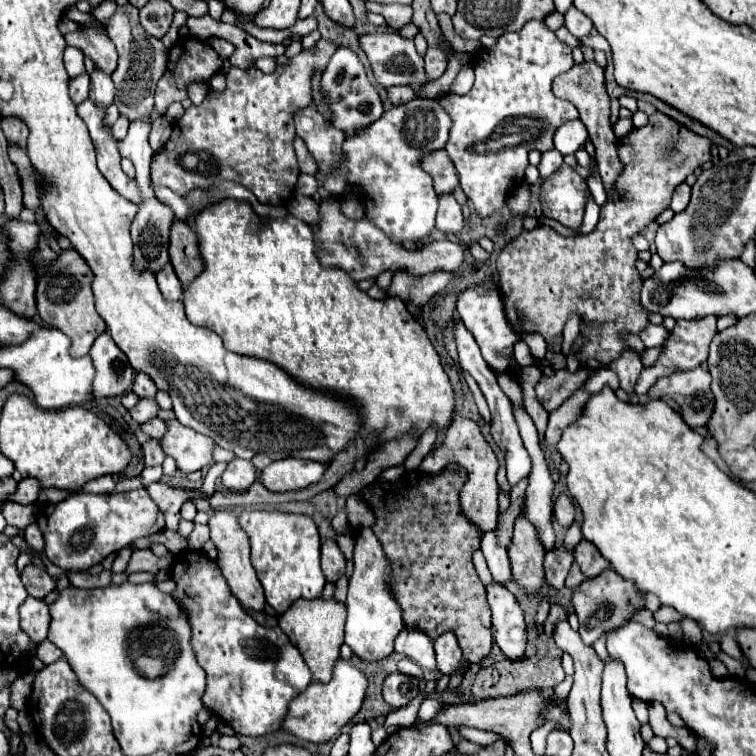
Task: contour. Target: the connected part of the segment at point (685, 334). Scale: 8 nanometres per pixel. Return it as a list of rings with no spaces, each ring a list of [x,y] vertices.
[[[704,316],[696,320],[676,320],[676,326],[670,330],[670,336],[662,346],[662,354],[658,356],[654,366],[642,370],[638,384],[636,384],[636,394],[644,396],[656,384],[658,378],[670,376],[672,372],[684,372],[684,370],[698,368],[708,358],[708,344],[712,342],[714,334],[716,334],[716,316]]]

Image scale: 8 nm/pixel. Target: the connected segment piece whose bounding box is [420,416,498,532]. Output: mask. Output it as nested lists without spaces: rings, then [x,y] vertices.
[[[456,416],[452,426],[446,430],[442,444],[422,460],[420,470],[434,474],[434,472],[444,470],[450,462],[456,462],[468,470],[468,480],[460,492],[462,510],[476,526],[480,526],[482,532],[492,532],[496,528],[496,522],[498,522],[498,482],[496,482],[498,460],[496,460],[494,450],[488,446],[484,436],[480,434],[480,428],[476,422]]]

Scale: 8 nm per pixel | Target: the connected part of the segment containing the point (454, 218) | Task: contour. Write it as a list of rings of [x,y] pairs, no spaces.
[[[442,194],[438,196],[440,208],[438,208],[438,216],[436,216],[436,228],[442,232],[458,232],[462,230],[462,210],[460,204],[454,200],[454,196]]]

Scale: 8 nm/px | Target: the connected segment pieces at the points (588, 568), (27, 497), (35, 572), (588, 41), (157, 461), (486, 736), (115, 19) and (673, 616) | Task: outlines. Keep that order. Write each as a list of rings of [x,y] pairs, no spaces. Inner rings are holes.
[[[580,540],[574,548],[574,560],[578,562],[578,566],[582,568],[582,572],[586,574],[586,578],[598,576],[604,568],[610,568],[608,560],[604,560],[604,556],[598,552],[598,548],[594,548],[588,540]]]
[[[24,478],[18,482],[18,488],[14,494],[6,498],[6,502],[18,502],[18,504],[34,504],[40,492],[40,484],[36,478]]]
[[[30,564],[30,566],[26,566],[22,572],[20,572],[20,578],[22,578],[22,582],[24,582],[24,588],[28,590],[28,594],[30,596],[34,596],[34,598],[44,598],[48,592],[52,592],[54,590],[54,580],[50,578],[50,574],[46,572],[46,570],[40,570],[38,566],[34,566],[34,564]]]
[[[592,32],[592,34],[584,36],[584,38],[580,38],[580,44],[582,44],[582,46],[588,46],[588,48],[592,48],[592,50],[610,52],[610,44],[608,44],[608,42],[606,42],[606,38],[604,38],[604,36],[600,36],[598,32]]]
[[[148,440],[146,444],[142,444],[142,452],[144,452],[146,466],[160,466],[164,462],[164,452],[158,440]]]
[[[460,726],[458,727],[460,734],[469,741],[475,742],[481,745],[489,745],[497,740],[503,740],[504,742],[508,742],[508,739],[505,737],[496,734],[494,732],[484,732],[482,730],[478,730],[471,727]]]
[[[118,8],[116,10],[116,14],[106,24],[106,32],[108,32],[110,40],[116,44],[116,50],[118,50],[118,56],[120,56],[118,68],[112,74],[112,80],[116,84],[114,104],[118,106],[120,114],[126,116],[130,122],[132,120],[144,120],[154,110],[154,88],[156,88],[160,76],[164,74],[166,60],[168,60],[168,50],[162,44],[162,40],[150,36],[142,28],[138,16],[130,16],[128,8]]]
[[[662,606],[658,612],[654,612],[656,620],[658,622],[664,622],[664,624],[670,624],[670,622],[678,622],[682,620],[682,616],[674,610],[674,608],[668,608],[668,606]]]

